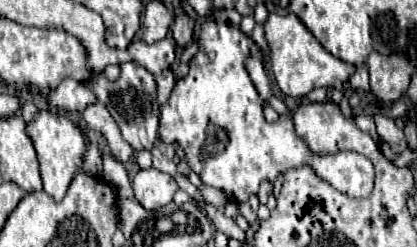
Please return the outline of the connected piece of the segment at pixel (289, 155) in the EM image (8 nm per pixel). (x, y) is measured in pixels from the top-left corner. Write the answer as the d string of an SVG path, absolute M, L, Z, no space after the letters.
M213 18L203 20L201 32L199 32L199 52L189 62L189 74L181 80L177 80L171 98L167 104L161 106L161 120L159 120L159 136L165 142L179 142L181 150L185 152L187 166L203 180L203 184L213 186L227 194L227 198L235 198L237 204L247 202L249 196L259 192L259 186L263 180L275 182L281 170L291 170L295 166L307 166L311 168L321 180L331 184L335 190L351 196L351 198L365 198L373 190L373 164L369 158L357 152L337 152L337 154L313 154L309 146L305 146L303 138L297 138L297 132L293 130L293 110L289 108L287 114L279 116L277 122L269 124L263 116L263 100L259 98L247 70L245 70L245 58L249 56L251 48L257 48L257 44L243 34L237 26L227 22L215 22Z

